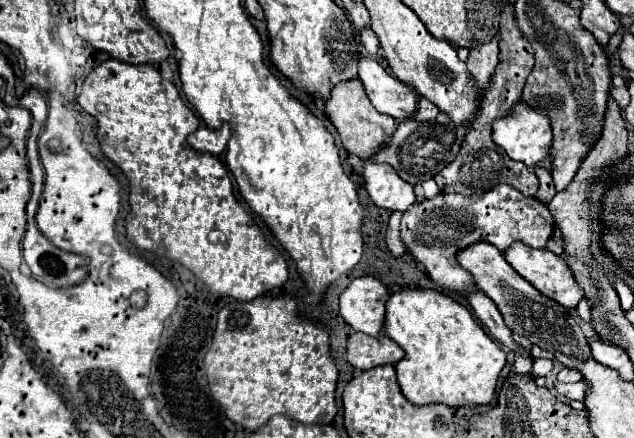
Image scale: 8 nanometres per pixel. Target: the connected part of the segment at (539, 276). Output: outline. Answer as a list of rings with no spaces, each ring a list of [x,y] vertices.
[[[514,243],[504,253],[504,259],[514,267],[514,271],[518,275],[522,275],[528,283],[532,283],[540,293],[544,293],[546,297],[558,301],[566,309],[574,309],[580,303],[580,299],[584,297],[584,291],[578,287],[572,269],[568,269],[568,263],[562,257],[558,257],[558,255],[546,251],[546,249],[532,249],[524,243]]]

